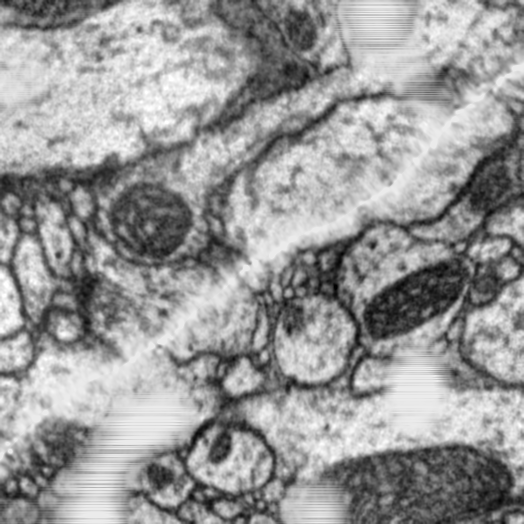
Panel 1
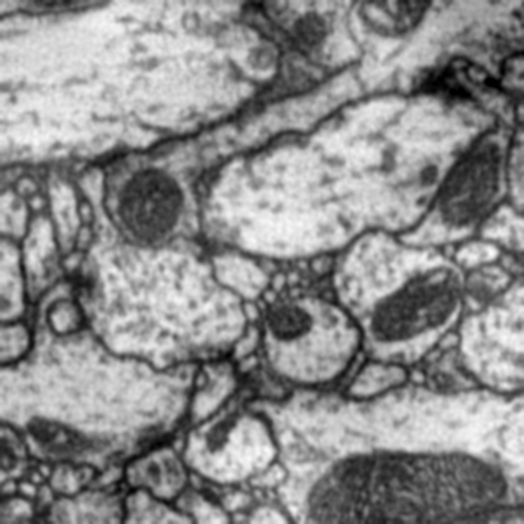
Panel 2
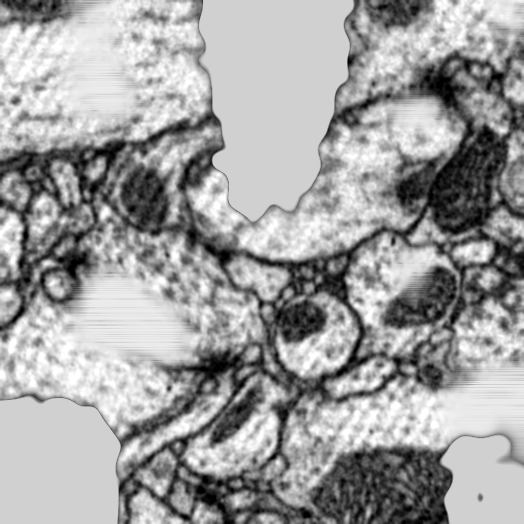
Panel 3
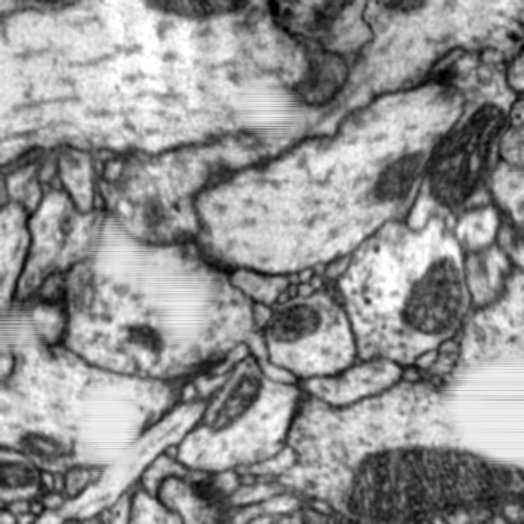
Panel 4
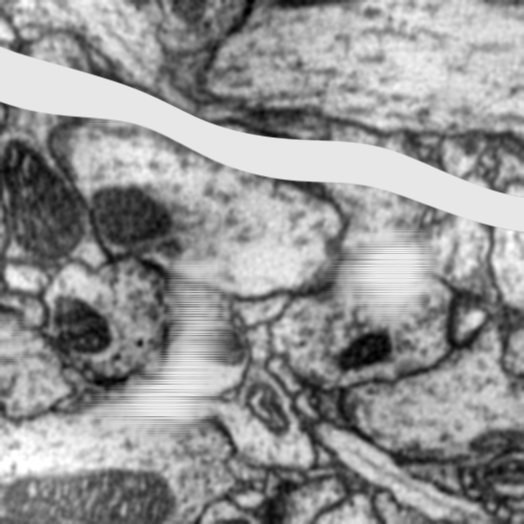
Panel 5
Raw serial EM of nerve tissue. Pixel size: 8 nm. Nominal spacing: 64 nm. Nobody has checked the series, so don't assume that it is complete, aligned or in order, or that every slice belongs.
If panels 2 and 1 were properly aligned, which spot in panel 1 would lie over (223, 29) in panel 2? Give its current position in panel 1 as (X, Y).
(219, 19)

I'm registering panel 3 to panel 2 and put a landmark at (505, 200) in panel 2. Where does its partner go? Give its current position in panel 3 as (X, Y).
(496, 206)

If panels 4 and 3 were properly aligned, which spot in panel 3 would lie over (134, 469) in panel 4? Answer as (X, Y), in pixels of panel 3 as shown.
(138, 460)

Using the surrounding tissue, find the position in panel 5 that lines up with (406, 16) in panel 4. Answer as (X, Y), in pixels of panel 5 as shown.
(122, 11)

